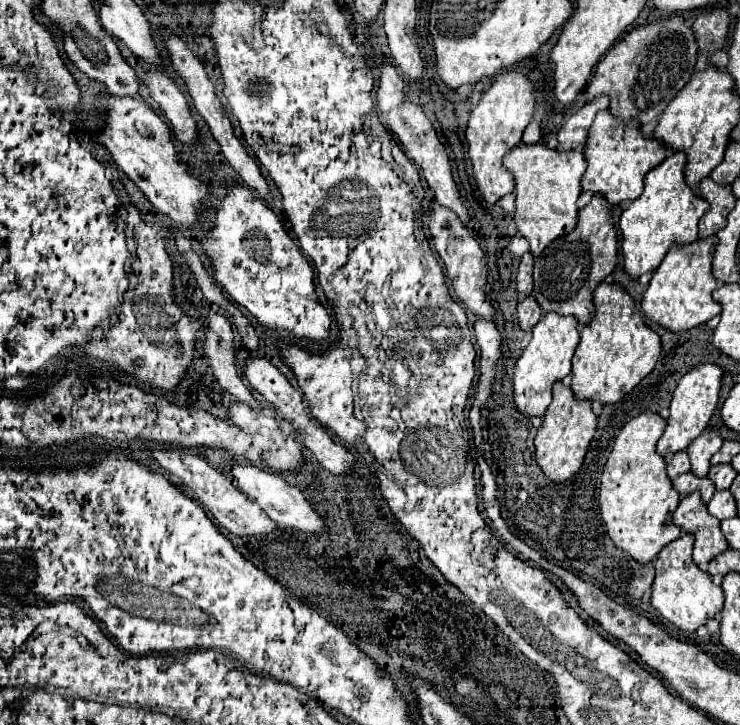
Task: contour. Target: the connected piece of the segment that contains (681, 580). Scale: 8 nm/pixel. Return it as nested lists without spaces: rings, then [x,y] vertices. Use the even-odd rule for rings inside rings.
[[[683,534],[681,538],[673,540],[659,552],[655,562],[655,580],[651,592],[651,606],[683,632],[695,632],[699,626],[705,626],[707,620],[713,618],[723,608],[723,590],[713,584],[709,574],[701,572],[693,564],[691,550],[693,550],[693,536]]]

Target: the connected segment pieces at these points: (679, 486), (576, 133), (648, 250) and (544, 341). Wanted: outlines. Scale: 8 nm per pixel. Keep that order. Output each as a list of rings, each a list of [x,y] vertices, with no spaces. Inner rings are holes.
[[[691,472],[677,476],[677,478],[673,480],[673,486],[675,486],[675,490],[681,494],[681,498],[687,496],[687,494],[691,494],[691,492],[701,492],[703,504],[709,504],[709,500],[711,500],[713,494],[715,494],[715,486],[711,486],[711,482],[709,482],[707,478],[697,478],[697,476],[693,476]]]
[[[599,96],[593,102],[585,104],[577,114],[573,114],[563,128],[557,132],[557,150],[581,150],[587,140],[587,130],[593,124],[593,118],[599,110],[609,108],[609,98]]]
[[[673,152],[659,166],[655,166],[645,176],[643,194],[629,204],[629,208],[619,218],[621,230],[621,252],[625,272],[631,278],[639,278],[645,272],[653,272],[671,246],[689,244],[697,240],[697,224],[699,218],[709,210],[707,202],[701,200],[691,188],[685,184],[685,154]]]
[[[555,312],[543,314],[533,328],[533,338],[523,350],[513,370],[513,400],[523,416],[543,416],[551,404],[551,388],[571,372],[571,358],[579,342],[579,330],[573,316],[559,316]]]

